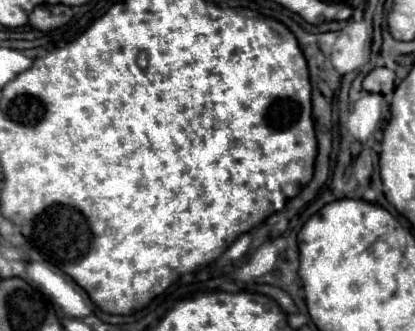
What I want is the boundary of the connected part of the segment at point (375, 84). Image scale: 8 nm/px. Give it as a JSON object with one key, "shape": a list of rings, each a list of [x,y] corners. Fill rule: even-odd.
{"shape":[[[374,69],[364,77],[362,87],[366,91],[370,91],[370,93],[380,93],[380,95],[392,93],[392,89],[394,89],[394,71],[390,71],[390,69]]]}

